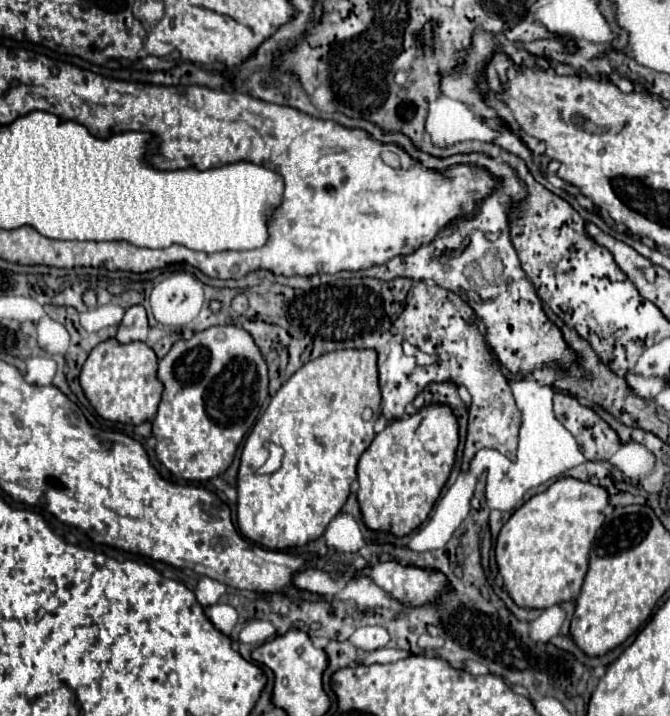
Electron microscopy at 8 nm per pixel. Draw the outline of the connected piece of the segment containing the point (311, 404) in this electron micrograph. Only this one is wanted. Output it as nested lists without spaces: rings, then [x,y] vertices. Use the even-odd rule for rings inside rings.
[[[341,349],[325,353],[305,363],[271,399],[267,411],[247,437],[237,475],[237,525],[243,537],[271,551],[297,549],[309,541],[319,539],[325,527],[341,513],[351,483],[357,479],[359,457],[371,445],[375,431],[373,425],[381,415],[381,389],[379,389],[377,355],[363,349]],[[265,441],[273,441],[285,449],[283,465],[271,475],[257,475],[257,470],[268,457],[263,449]]]

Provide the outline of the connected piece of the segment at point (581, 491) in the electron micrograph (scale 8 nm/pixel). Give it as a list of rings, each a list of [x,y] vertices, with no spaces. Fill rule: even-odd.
[[[565,477],[565,479],[557,479],[547,491],[531,497],[511,515],[511,519],[503,525],[497,537],[495,561],[497,561],[499,575],[503,577],[505,591],[509,593],[509,597],[515,601],[517,607],[549,609],[553,605],[577,599],[587,573],[589,547],[597,529],[605,519],[603,511],[607,503],[609,503],[609,495],[603,487]]]

